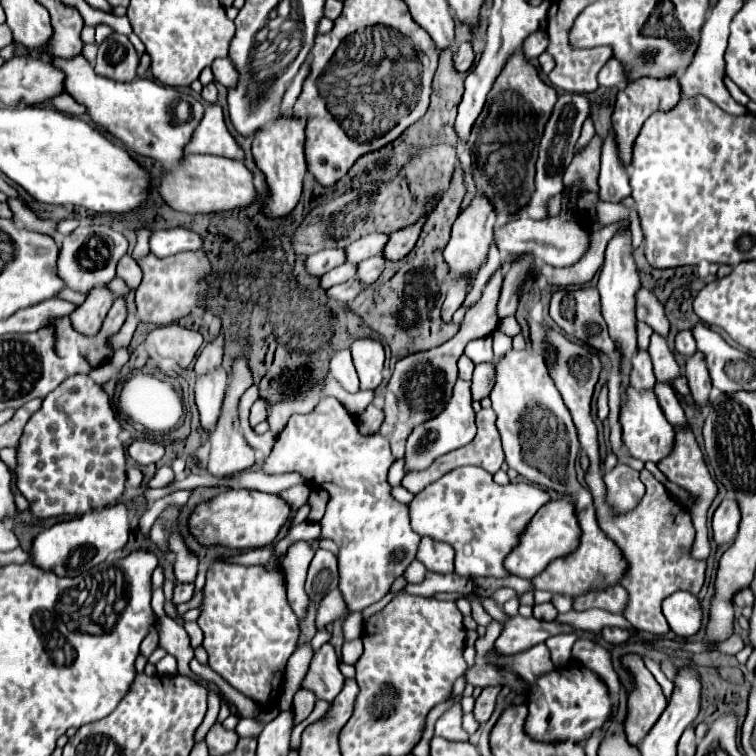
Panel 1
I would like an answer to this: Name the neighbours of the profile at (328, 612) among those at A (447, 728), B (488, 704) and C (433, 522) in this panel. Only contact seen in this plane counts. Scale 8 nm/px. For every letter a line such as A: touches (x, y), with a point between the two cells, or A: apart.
A: apart
B: apart
C: apart

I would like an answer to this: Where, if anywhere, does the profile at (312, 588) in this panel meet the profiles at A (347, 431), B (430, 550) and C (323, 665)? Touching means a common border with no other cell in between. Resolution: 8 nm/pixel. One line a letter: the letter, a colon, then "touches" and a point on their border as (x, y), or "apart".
A: touches (338, 571)
B: apart
C: apart

